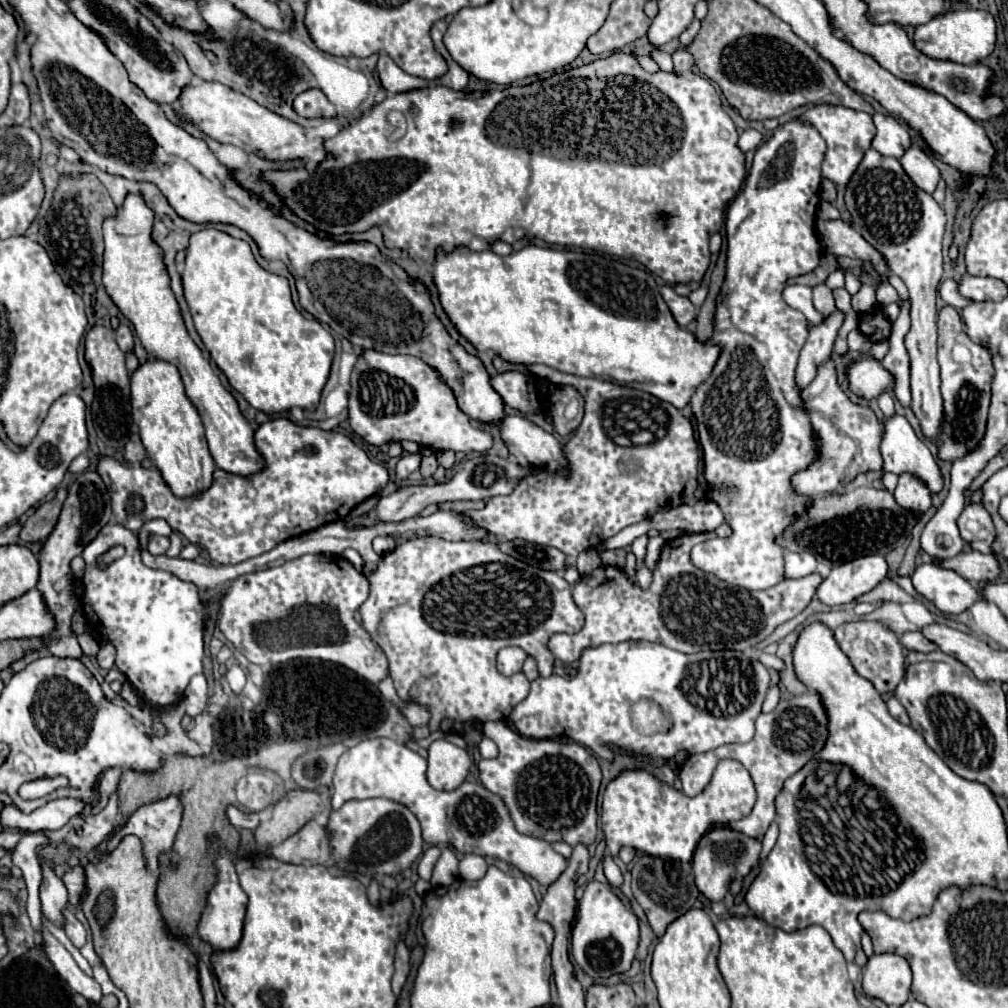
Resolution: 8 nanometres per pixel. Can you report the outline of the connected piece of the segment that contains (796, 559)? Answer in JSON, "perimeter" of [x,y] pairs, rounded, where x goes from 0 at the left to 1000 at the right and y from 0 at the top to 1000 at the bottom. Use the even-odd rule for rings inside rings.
{"perimeter":[[[779,550],[779,573],[797,573],[807,569],[811,563],[811,556],[807,550]]]}

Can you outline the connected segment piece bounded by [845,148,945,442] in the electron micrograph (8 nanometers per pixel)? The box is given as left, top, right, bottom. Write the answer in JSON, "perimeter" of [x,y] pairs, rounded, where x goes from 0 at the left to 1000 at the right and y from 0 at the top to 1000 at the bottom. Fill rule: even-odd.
{"perimeter":[[[862,147],[850,171],[838,188],[838,202],[852,224],[854,234],[878,252],[886,272],[890,272],[902,286],[904,296],[904,327],[898,333],[898,345],[904,355],[904,405],[914,419],[916,431],[930,438],[936,399],[932,389],[932,361],[930,361],[930,284],[934,278],[934,238],[938,230],[938,210],[924,192],[910,188],[898,173],[890,157],[882,157]]]}

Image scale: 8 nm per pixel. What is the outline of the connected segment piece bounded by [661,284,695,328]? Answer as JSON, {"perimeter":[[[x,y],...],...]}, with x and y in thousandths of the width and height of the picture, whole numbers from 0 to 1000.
{"perimeter":[[[664,282],[658,284],[656,292],[658,292],[658,298],[662,300],[662,304],[664,304],[670,319],[672,319],[676,325],[680,325],[684,319],[689,317],[689,304],[686,302],[684,296],[678,296],[678,294],[670,292]]]}

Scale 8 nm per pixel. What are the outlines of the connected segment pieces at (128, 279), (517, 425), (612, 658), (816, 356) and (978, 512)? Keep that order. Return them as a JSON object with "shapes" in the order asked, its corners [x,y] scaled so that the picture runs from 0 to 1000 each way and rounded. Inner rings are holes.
{"shapes":[[[[128,190],[122,204],[114,214],[104,216],[102,236],[104,236],[104,258],[102,258],[102,284],[120,312],[132,321],[136,335],[140,337],[146,351],[154,357],[168,359],[176,363],[184,389],[195,403],[203,433],[207,438],[209,452],[215,464],[233,472],[251,472],[263,466],[263,456],[253,442],[251,423],[239,411],[233,393],[219,381],[207,357],[201,355],[199,345],[189,337],[174,292],[170,288],[170,278],[164,268],[162,248],[152,238],[152,208],[144,202],[140,192]]],[[[515,409],[501,411],[493,423],[501,442],[517,462],[543,462],[545,466],[557,466],[561,462],[561,450],[555,437],[523,413]]],[[[616,637],[616,639],[596,639],[592,643],[579,645],[572,665],[572,671],[561,675],[557,671],[535,671],[527,677],[527,685],[519,696],[515,696],[509,706],[507,714],[523,732],[551,732],[563,730],[578,740],[592,744],[592,740],[608,738],[616,744],[638,748],[646,752],[668,752],[674,744],[701,746],[715,738],[723,736],[743,736],[749,728],[749,712],[755,706],[755,698],[759,694],[763,681],[763,667],[753,657],[743,653],[739,647],[715,645],[715,647],[691,647],[691,649],[676,649],[652,637]],[[697,657],[699,657],[699,690],[693,683],[693,675],[697,673]],[[644,692],[656,700],[656,704],[666,712],[666,722],[660,728],[638,730],[634,728],[624,712],[626,700],[636,694]]],[[[831,308],[824,312],[818,319],[805,323],[803,335],[795,347],[793,363],[791,363],[791,381],[795,385],[803,383],[803,379],[811,371],[811,363],[818,359],[818,355],[826,349],[826,339],[836,319],[837,312]]],[[[961,500],[949,516],[953,534],[975,550],[983,550],[983,538],[987,534],[987,522],[981,514],[981,508],[973,500]]]]}

